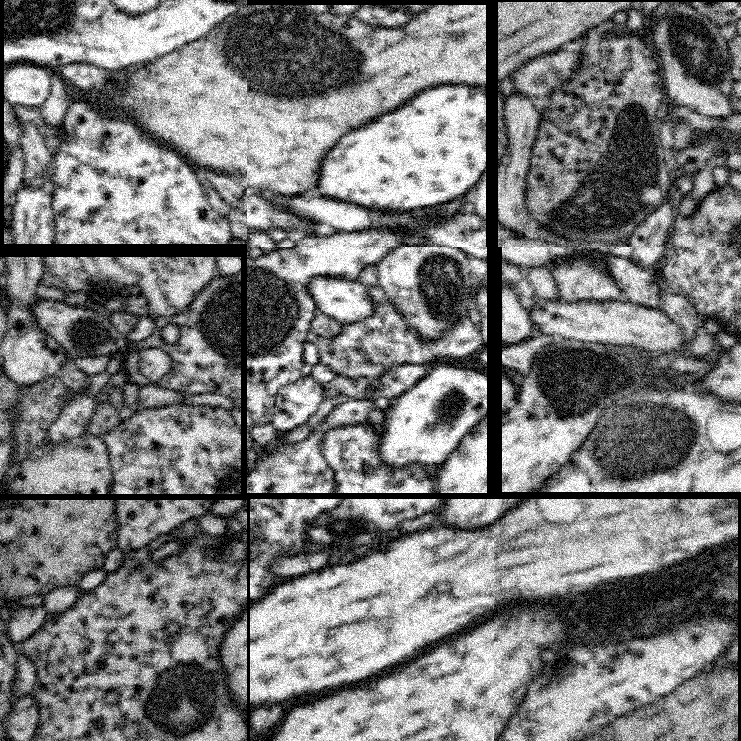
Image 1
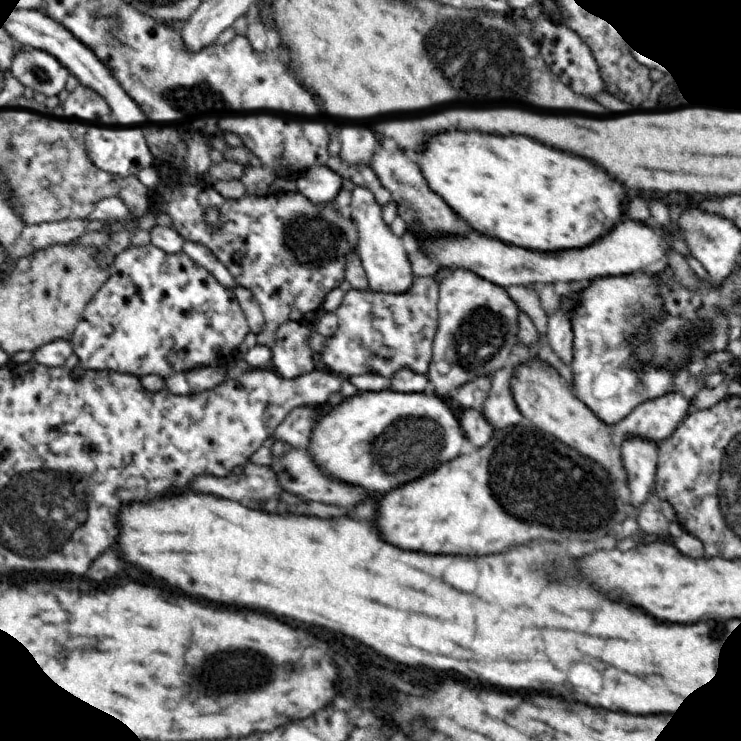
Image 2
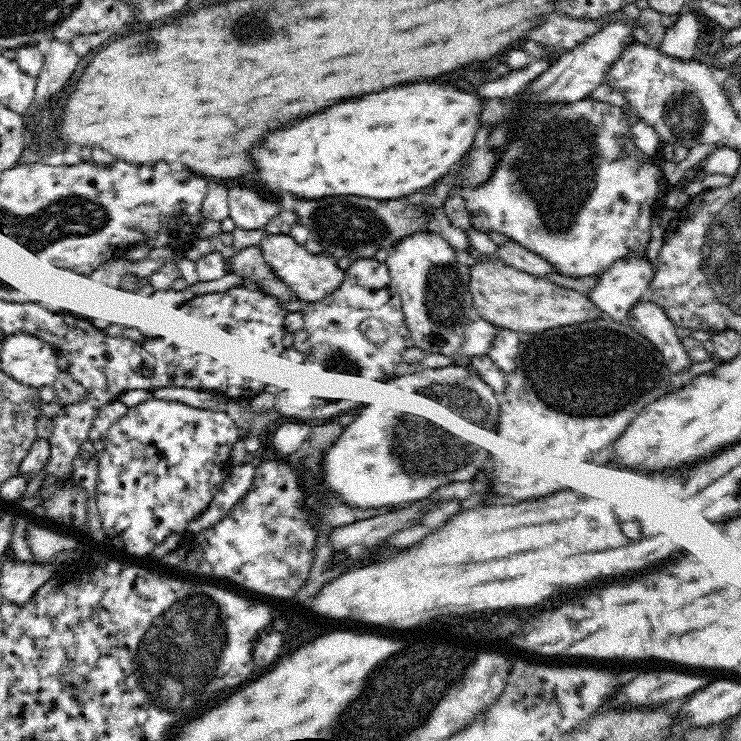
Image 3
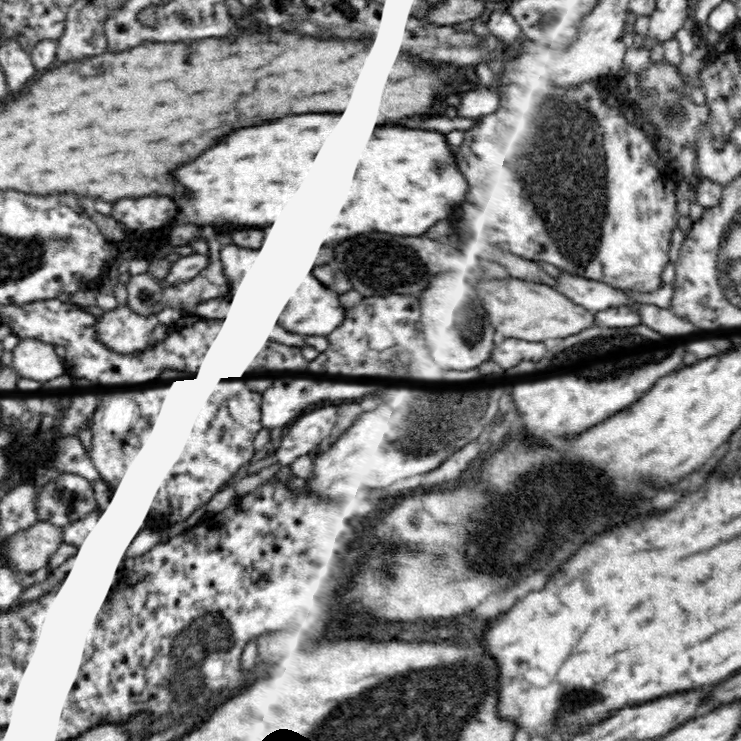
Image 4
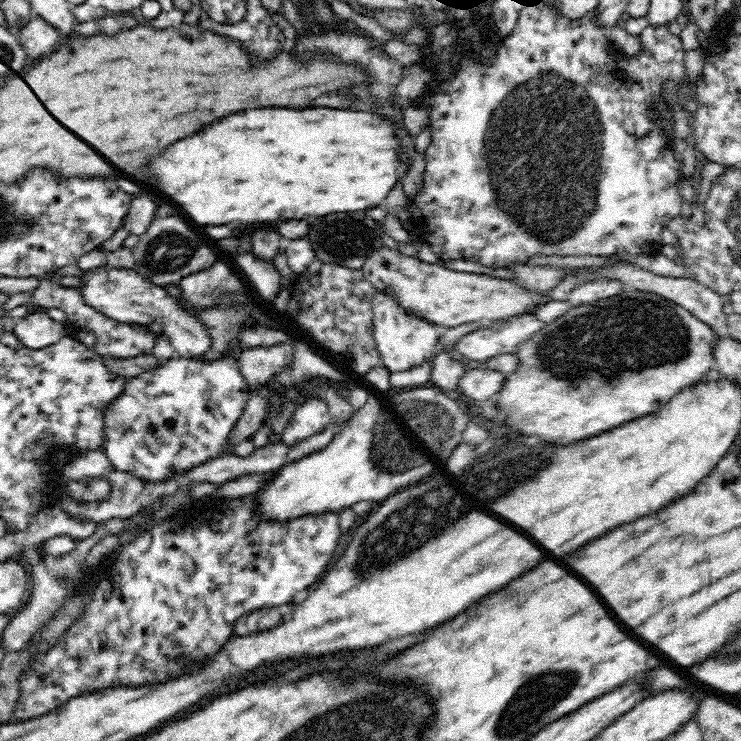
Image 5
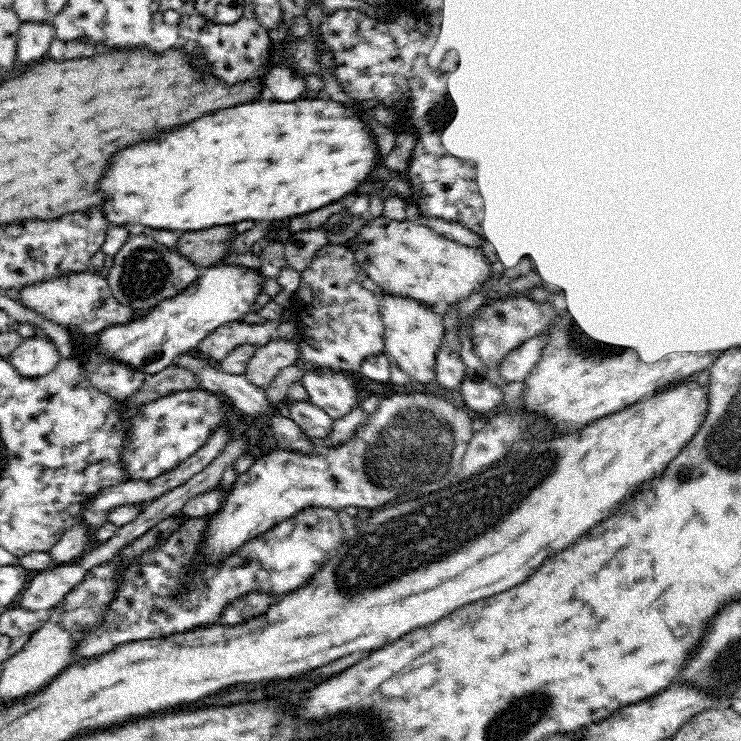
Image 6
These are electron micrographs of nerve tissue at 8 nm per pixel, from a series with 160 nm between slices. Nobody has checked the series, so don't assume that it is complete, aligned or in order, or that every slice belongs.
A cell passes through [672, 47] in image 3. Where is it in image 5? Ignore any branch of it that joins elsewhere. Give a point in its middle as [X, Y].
[665, 8]

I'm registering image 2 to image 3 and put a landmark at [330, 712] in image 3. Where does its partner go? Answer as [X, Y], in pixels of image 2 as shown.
[131, 640]

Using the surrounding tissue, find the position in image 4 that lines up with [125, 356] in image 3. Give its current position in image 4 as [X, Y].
[131, 354]

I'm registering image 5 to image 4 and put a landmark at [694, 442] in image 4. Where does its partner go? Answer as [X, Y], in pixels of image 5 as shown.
[707, 449]

